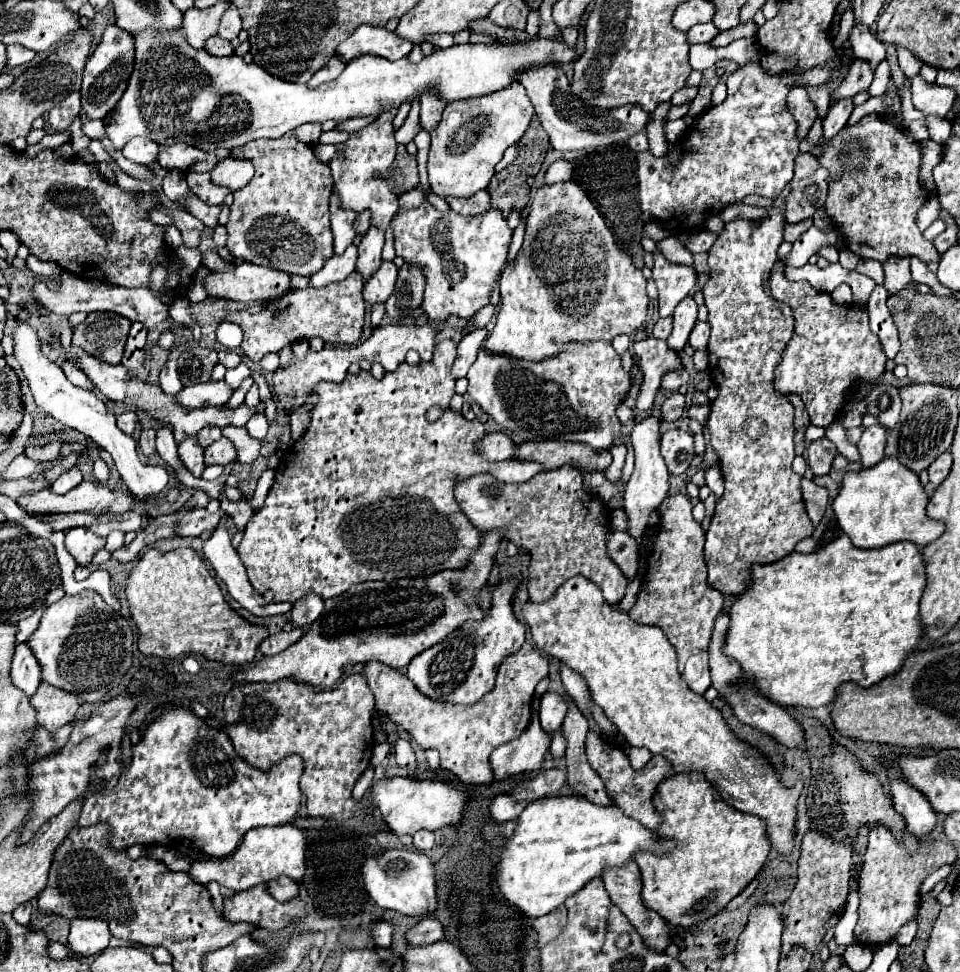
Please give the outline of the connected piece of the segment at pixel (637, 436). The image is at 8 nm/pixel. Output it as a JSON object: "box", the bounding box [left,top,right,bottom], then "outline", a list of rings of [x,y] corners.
{"box":[624,416,668,544],"outline":[[[654,416],[644,418],[638,422],[632,430],[632,446],[634,446],[634,456],[636,456],[636,466],[632,472],[632,478],[626,484],[626,494],[624,494],[624,512],[628,518],[628,534],[642,544],[644,532],[648,528],[648,518],[652,512],[658,510],[658,506],[664,502],[668,494],[668,470],[664,464],[664,458],[660,454],[660,420]]]}

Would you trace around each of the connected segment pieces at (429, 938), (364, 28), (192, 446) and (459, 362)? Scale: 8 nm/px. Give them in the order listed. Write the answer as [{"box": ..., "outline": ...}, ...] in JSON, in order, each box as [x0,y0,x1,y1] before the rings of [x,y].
[{"box":[406,918,444,948],"outline":[[[422,918],[416,926],[408,928],[408,932],[406,932],[406,942],[412,948],[428,946],[428,944],[434,944],[440,940],[444,940],[442,924],[438,920],[432,920],[432,918]]]},{"box":[336,24,414,62],"outline":[[[362,24],[360,28],[354,30],[350,38],[346,38],[338,46],[336,52],[344,62],[350,62],[352,58],[362,54],[374,54],[386,60],[400,60],[406,58],[412,52],[412,48],[414,44],[410,40],[398,38],[396,32],[390,32],[382,26]]]},{"box":[178,438,204,478],"outline":[[[186,438],[180,446],[178,446],[178,454],[180,454],[180,460],[184,462],[184,466],[196,476],[196,478],[200,478],[202,476],[202,472],[204,472],[204,452],[202,452],[202,448],[198,446],[198,442],[196,442],[196,438]]]},{"box":[452,330,488,378],"outline":[[[474,330],[474,332],[466,334],[466,338],[458,344],[458,358],[456,358],[454,366],[452,366],[452,374],[456,378],[466,376],[468,368],[474,364],[478,352],[482,350],[486,338],[488,338],[488,330]]]}]

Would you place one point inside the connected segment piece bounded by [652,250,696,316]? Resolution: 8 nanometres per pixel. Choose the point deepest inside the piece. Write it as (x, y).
(674, 282)

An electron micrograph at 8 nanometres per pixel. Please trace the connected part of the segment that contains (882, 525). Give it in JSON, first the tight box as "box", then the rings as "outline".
{"box":[832,458,944,548],"outline":[[[884,458],[874,468],[848,472],[842,488],[832,502],[840,528],[858,548],[880,548],[890,540],[910,540],[918,548],[934,542],[944,534],[944,522],[926,516],[928,494],[918,480],[918,474],[906,470],[896,458]]]}

